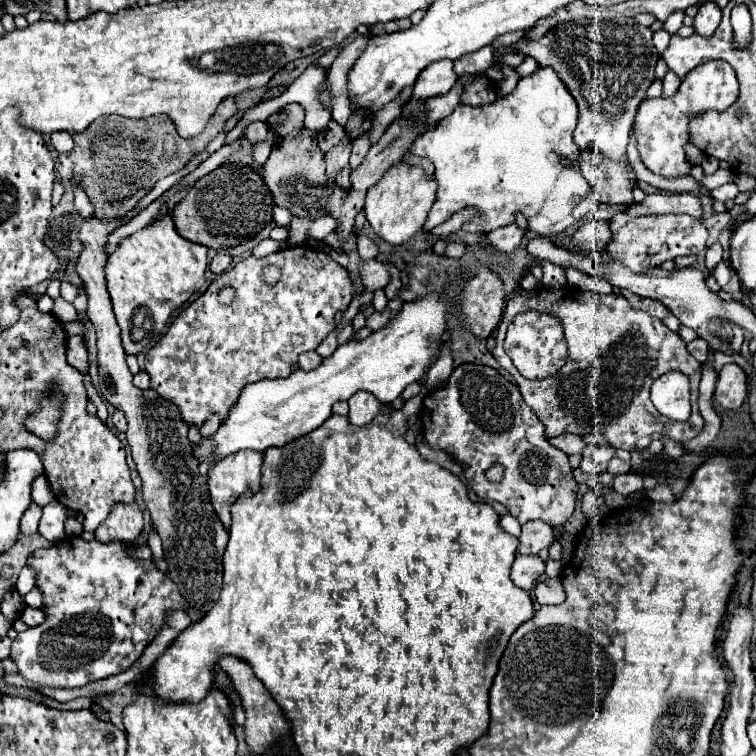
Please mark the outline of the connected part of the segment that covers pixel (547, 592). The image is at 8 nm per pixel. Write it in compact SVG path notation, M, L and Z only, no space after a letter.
M550 578L540 582L534 590L534 596L536 596L536 602L540 604L560 604L566 598L560 578Z

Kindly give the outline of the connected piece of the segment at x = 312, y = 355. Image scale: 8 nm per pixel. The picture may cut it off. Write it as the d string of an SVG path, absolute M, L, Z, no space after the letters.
M314 350L304 352L304 354L300 354L300 358L298 358L298 366L300 366L300 368L306 368L306 370L316 368L320 362L322 362L322 358L320 358L318 352L314 352Z

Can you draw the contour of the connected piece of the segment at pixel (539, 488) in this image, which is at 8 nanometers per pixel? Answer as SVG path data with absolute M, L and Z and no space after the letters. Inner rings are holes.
M462 364L454 368L448 382L424 398L422 424L426 442L448 452L464 466L464 476L474 492L484 500L496 500L504 504L520 524L526 524L528 520L544 520L550 526L560 526L572 516L578 484L572 476L568 456L548 444L548 438L544 436L544 424L540 424L538 416L528 408L516 384L508 382L498 370L482 364ZM494 462L500 462L506 468L500 484L492 484L484 476L484 470Z

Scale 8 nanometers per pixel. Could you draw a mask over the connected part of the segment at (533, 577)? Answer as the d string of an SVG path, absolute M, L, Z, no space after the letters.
M516 554L516 560L512 564L512 574L510 574L516 586L520 586L526 592L532 592L542 574L544 574L544 560L540 556Z

